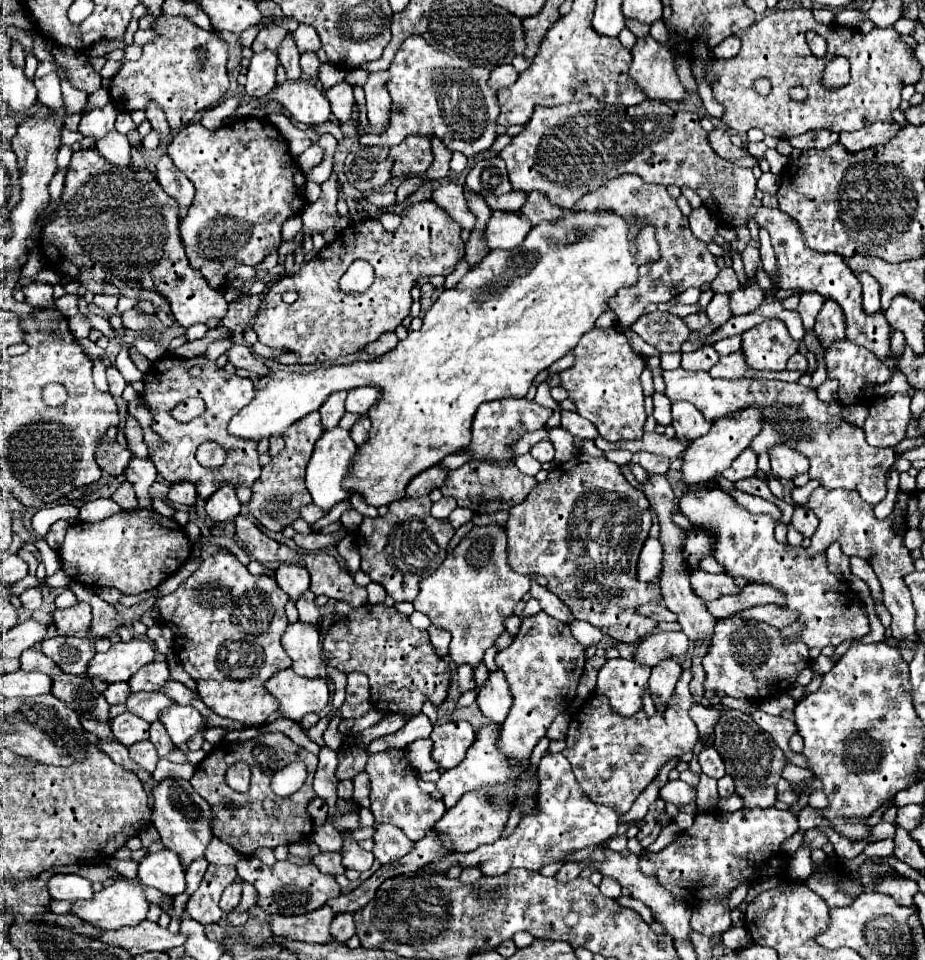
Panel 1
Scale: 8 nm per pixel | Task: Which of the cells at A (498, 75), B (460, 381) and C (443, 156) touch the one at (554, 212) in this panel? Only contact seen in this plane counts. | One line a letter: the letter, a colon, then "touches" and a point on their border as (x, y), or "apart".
A: apart
B: touches (549, 221)
C: apart

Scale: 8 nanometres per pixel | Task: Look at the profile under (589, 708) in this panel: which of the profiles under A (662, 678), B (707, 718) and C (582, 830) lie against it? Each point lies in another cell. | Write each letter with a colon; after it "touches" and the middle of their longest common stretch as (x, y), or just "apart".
A: touches (675, 686)
B: touches (693, 721)
C: touches (582, 790)

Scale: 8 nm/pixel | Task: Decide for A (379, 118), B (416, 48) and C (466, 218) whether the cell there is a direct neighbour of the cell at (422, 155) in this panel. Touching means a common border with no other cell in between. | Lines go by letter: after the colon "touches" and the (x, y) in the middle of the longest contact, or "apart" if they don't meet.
A: apart
B: touches (411, 135)
C: apart

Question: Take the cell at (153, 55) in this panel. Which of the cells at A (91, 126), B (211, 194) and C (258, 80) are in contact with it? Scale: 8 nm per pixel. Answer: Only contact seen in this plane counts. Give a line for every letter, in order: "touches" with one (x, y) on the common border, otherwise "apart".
A: touches (115, 106)
B: touches (187, 125)
C: apart

